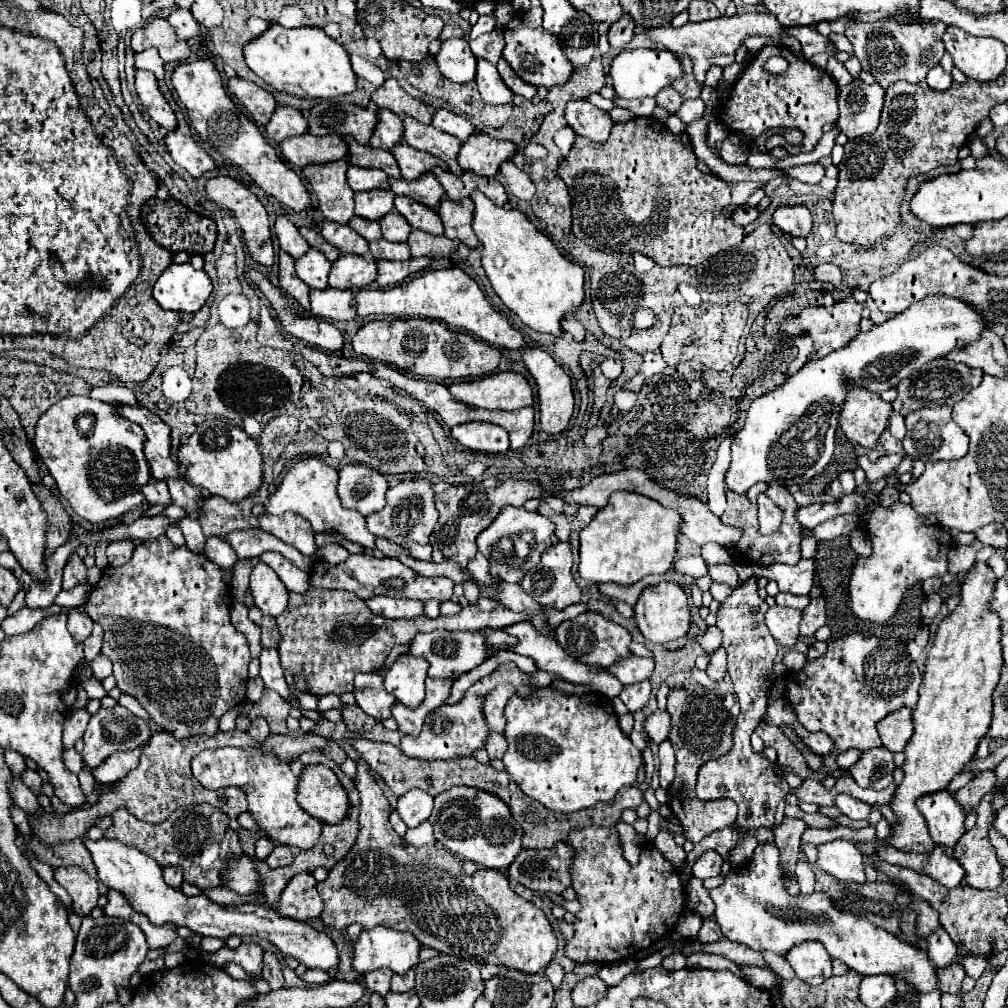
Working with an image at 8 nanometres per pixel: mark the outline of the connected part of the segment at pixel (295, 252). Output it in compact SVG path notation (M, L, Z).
M280 216L274 224L274 230L276 230L276 236L278 236L278 242L280 242L280 248L284 252L288 252L292 258L300 258L302 254L306 254L310 250L308 242L300 236L298 228L286 218L286 216Z

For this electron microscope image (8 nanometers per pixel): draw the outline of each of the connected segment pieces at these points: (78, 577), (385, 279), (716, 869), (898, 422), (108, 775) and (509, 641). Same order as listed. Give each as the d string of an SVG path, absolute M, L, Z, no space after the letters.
M72 554L70 562L66 562L66 566L64 566L62 588L70 590L76 584L86 584L86 566L78 554Z
M412 258L406 262L388 262L388 260L378 260L378 278L376 282L380 286L394 286L400 284L402 280L426 270L432 264L432 258Z
M706 850L692 866L692 874L700 880L712 878L720 874L720 866L722 866L722 856L716 850Z
M892 412L892 416L890 416L890 424L888 424L888 430L890 430L890 434L892 434L894 438L902 440L902 438L904 438L904 432L906 432L906 428L904 428L904 418L900 418L896 412Z
M140 748L130 750L130 752L118 752L118 754L112 754L110 758L106 758L106 762L102 762L102 766L94 768L92 774L94 774L96 782L106 786L106 784L120 780L134 766L138 766L138 760L140 760Z
M484 630L486 632L486 644L490 648L490 652L498 652L502 646L514 646L516 638L508 636L504 630Z

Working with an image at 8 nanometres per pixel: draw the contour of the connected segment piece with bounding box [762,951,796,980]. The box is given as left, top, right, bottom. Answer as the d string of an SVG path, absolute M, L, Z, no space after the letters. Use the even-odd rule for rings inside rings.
M768 951L762 952L762 955L779 978L792 980L796 977L794 970L784 956L778 956Z

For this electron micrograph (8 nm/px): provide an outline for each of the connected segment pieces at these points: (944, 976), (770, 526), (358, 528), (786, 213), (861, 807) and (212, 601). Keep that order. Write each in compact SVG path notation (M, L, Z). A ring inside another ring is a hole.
M952 962L946 968L936 968L938 970L938 986L942 986L942 992L948 994L960 994L960 984L964 980L964 968L960 962Z
M766 494L758 496L758 520L760 520L762 534L770 534L770 532L778 530L780 522L782 522L782 510L778 506L774 506L774 502Z
M346 510L346 534L342 534L346 540L352 540L360 546L372 548L374 550L374 540L376 536L368 532L364 516L358 514L356 510Z
M780 206L774 212L774 224L788 236L806 238L812 230L812 214L806 206Z
M848 794L836 796L836 802L834 802L834 804L836 804L836 806L840 808L840 812L842 812L844 816L848 816L850 820L866 820L866 818L870 816L870 812L872 812L872 806L870 806L870 804L858 800L858 798L852 798L852 796L848 796Z
M164 534L162 538L150 540L150 542L142 542L140 546L136 546L134 550L134 558L130 562L126 562L120 568L106 568L102 572L100 582L92 588L88 602L84 604L84 610L88 612L88 616L98 622L104 628L104 642L102 642L102 654L106 654L112 664L114 664L114 678L118 688L124 694L134 696L142 708L150 714L150 718L166 732L174 734L176 738L188 738L194 734L216 734L218 732L218 720L224 712L228 712L230 708L244 704L246 700L246 680L248 680L248 662L250 662L250 650L248 650L248 642L242 634L238 634L234 630L234 626L230 624L230 602L232 602L232 594L230 588L222 576L222 570L210 562L204 554L192 554L186 546L174 546Z

